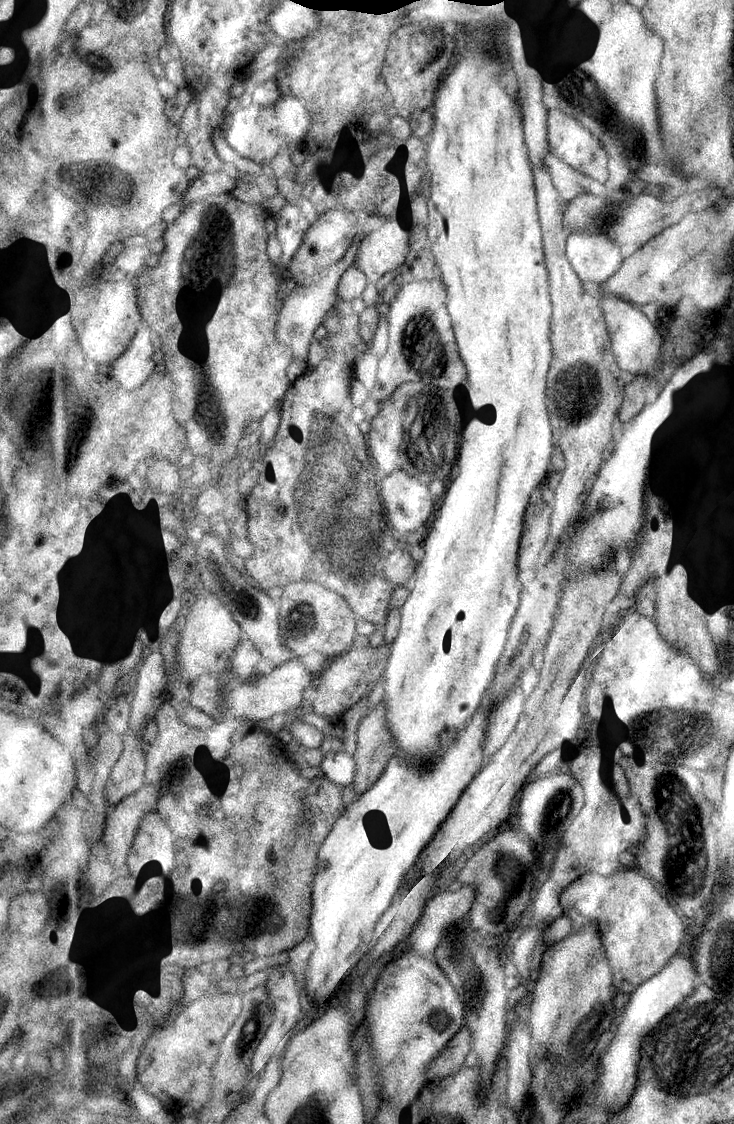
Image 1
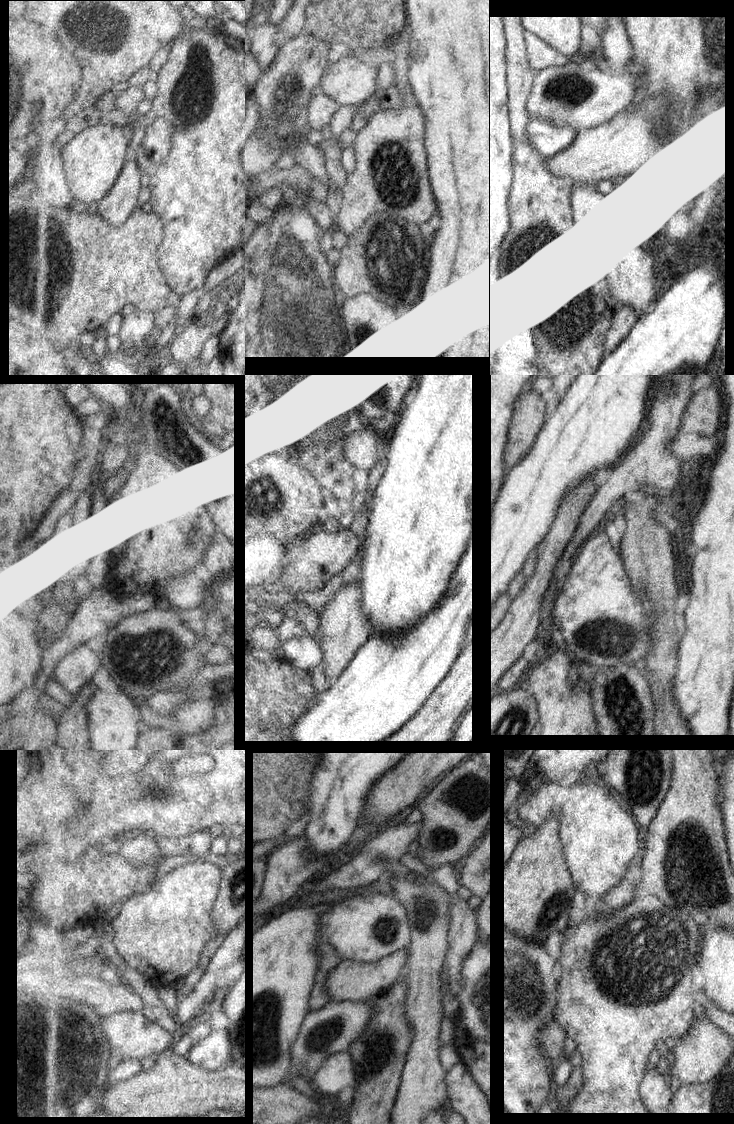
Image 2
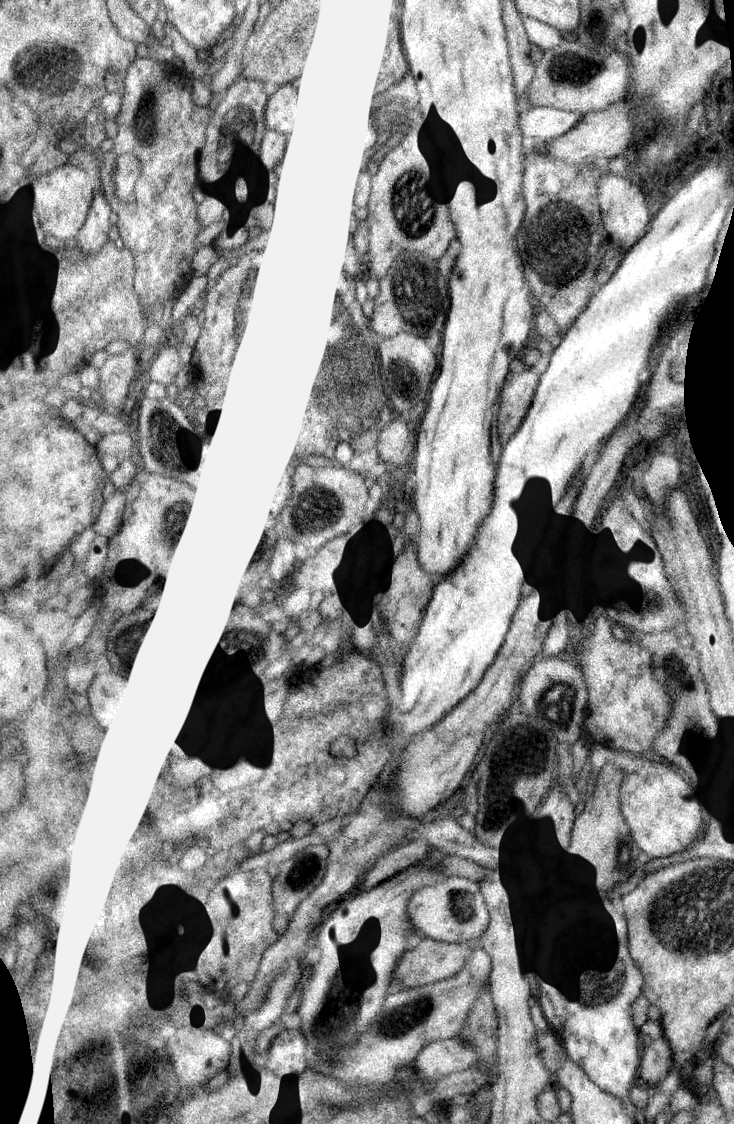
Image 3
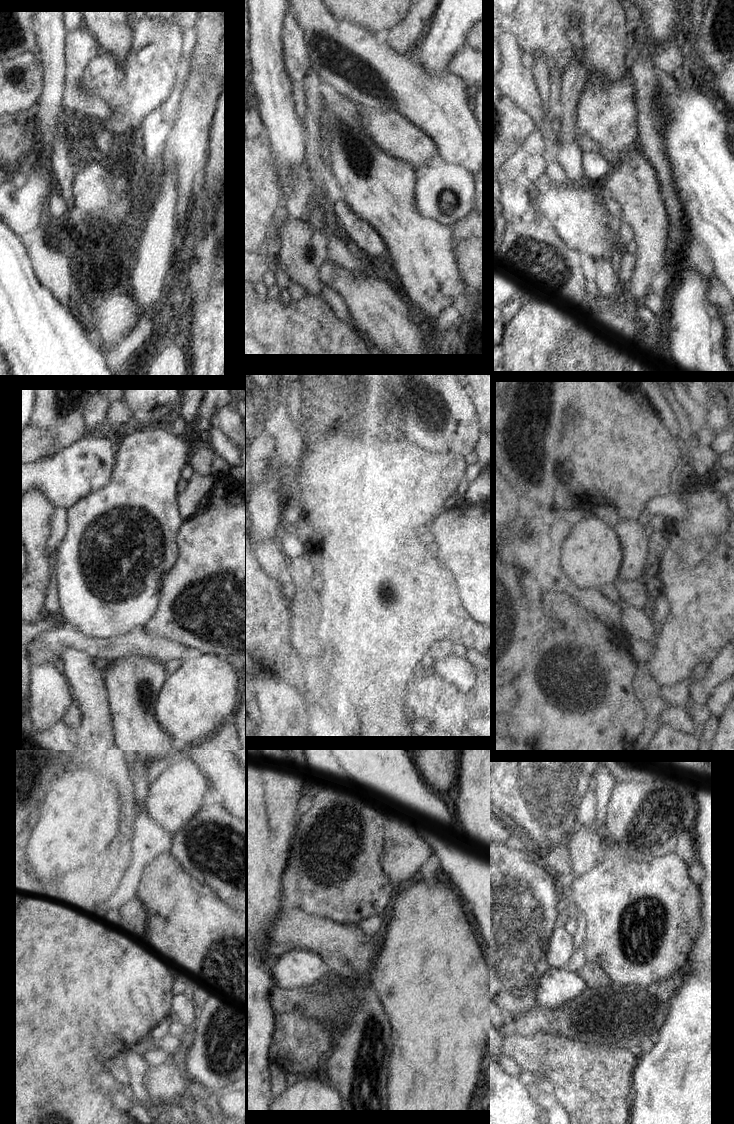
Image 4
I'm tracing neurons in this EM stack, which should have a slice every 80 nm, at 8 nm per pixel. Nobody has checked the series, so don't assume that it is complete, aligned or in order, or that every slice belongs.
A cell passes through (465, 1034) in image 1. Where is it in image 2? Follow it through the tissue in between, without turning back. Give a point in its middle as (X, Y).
(349, 981)

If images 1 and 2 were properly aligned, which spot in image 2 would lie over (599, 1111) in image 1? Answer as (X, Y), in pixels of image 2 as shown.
(544, 1011)

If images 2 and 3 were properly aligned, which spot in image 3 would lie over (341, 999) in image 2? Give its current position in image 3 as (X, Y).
(424, 983)

